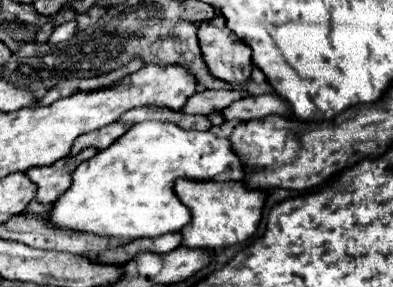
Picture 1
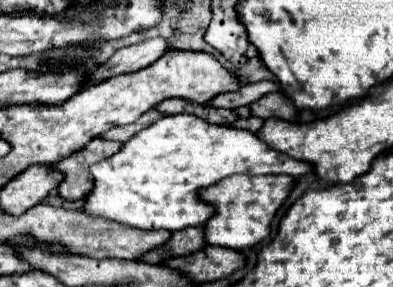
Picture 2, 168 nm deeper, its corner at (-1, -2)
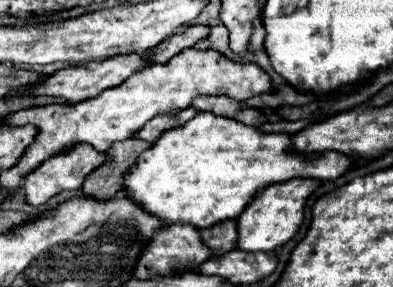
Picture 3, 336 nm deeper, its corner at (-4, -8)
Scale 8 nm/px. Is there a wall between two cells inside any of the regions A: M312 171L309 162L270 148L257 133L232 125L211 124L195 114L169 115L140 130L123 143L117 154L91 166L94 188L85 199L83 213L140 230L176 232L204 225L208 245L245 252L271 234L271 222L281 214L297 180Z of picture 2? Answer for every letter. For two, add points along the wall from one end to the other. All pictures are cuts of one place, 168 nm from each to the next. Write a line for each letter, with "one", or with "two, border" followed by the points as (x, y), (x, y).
A: two, border (296, 180), (287, 173), (228, 175), (198, 193), (214, 208), (214, 213), (203, 224)

